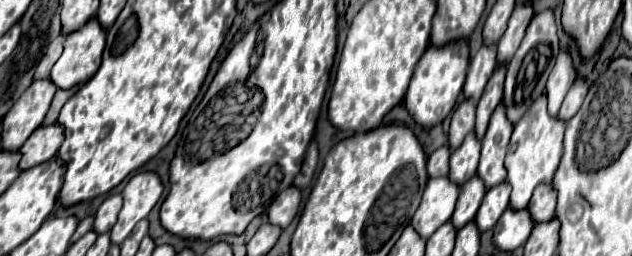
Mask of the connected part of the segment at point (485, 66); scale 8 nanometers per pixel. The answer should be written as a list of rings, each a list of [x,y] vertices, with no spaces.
[[[483,45],[475,57],[469,63],[469,71],[467,71],[467,81],[463,85],[463,95],[465,97],[473,97],[475,101],[481,97],[487,79],[491,77],[493,69],[497,65],[497,49],[495,45]]]

